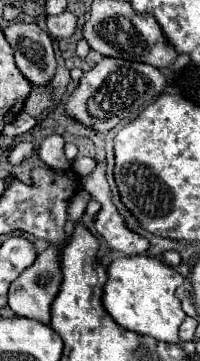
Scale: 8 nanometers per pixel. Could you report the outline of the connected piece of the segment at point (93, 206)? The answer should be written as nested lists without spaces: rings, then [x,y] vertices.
[[[91,200],[88,202],[88,208],[86,208],[84,216],[85,218],[81,218],[81,222],[94,234],[95,236],[95,228],[94,228],[94,222],[92,221],[92,218],[96,216],[100,212],[100,204],[96,200]]]

